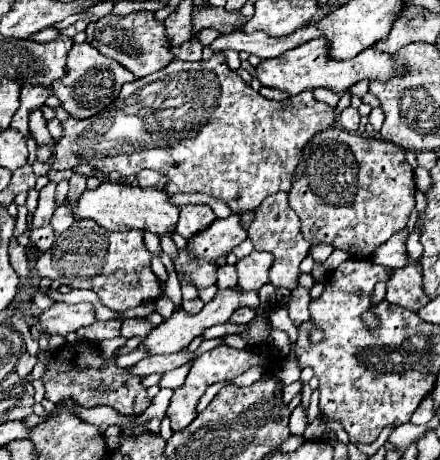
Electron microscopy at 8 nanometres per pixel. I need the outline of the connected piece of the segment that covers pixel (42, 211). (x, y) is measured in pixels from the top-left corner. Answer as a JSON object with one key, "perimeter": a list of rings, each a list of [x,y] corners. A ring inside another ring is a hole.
{"perimeter":[[[48,182],[42,190],[40,190],[40,198],[38,198],[38,208],[32,216],[32,224],[34,226],[42,226],[42,224],[50,224],[50,218],[56,210],[56,182]]]}

